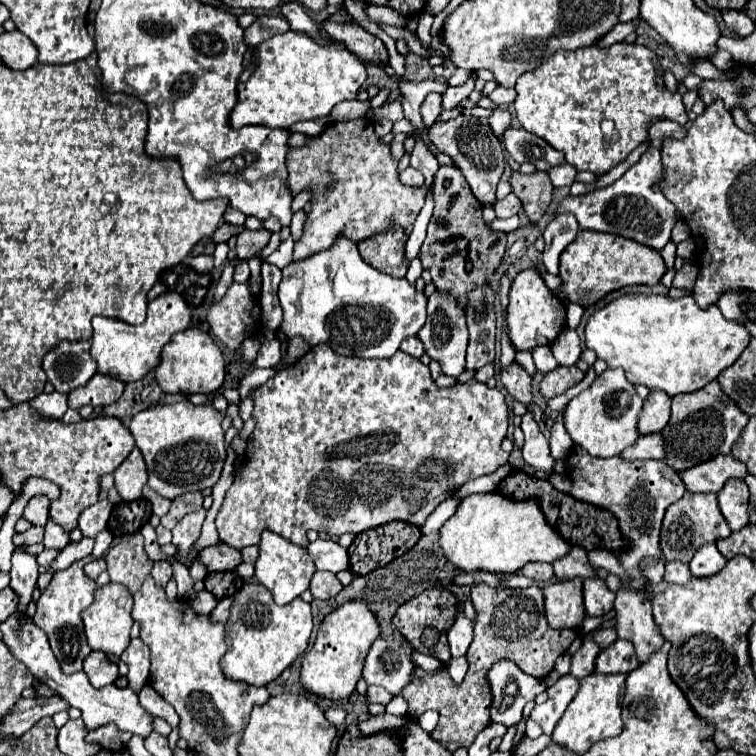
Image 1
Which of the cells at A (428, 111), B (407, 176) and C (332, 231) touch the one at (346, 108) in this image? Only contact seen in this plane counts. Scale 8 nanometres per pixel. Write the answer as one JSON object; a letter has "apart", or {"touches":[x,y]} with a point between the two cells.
{"A":"apart","B":"apart","C":{"touches":[348,119]}}

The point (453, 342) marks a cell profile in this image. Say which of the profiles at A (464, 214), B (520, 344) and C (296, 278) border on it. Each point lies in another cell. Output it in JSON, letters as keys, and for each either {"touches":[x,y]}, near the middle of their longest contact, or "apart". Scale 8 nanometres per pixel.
{"A":{"touches":[452,296]},"B":"apart","C":{"touches":[425,316]}}

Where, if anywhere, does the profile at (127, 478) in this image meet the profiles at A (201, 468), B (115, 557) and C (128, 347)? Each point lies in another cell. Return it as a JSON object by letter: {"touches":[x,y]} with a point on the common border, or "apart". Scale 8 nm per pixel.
{"A":{"touches":[145,464]},"B":"apart","C":"apart"}

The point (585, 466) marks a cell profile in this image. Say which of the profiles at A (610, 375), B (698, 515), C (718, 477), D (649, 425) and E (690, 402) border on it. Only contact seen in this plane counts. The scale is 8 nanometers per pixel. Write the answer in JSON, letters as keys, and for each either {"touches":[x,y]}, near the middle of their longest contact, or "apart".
{"A":{"touches":[592,455]},"B":{"touches":[661,524]},"C":{"touches":[683,482]},"D":"apart","E":{"touches":[671,468]}}

